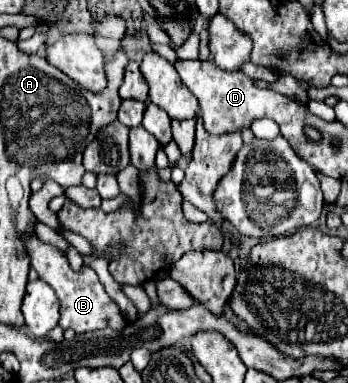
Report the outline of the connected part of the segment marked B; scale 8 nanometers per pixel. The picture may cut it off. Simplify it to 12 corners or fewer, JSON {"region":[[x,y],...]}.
{"region":[[28,236],[32,268],[60,300],[60,326],[76,334],[124,330],[96,272]]}

